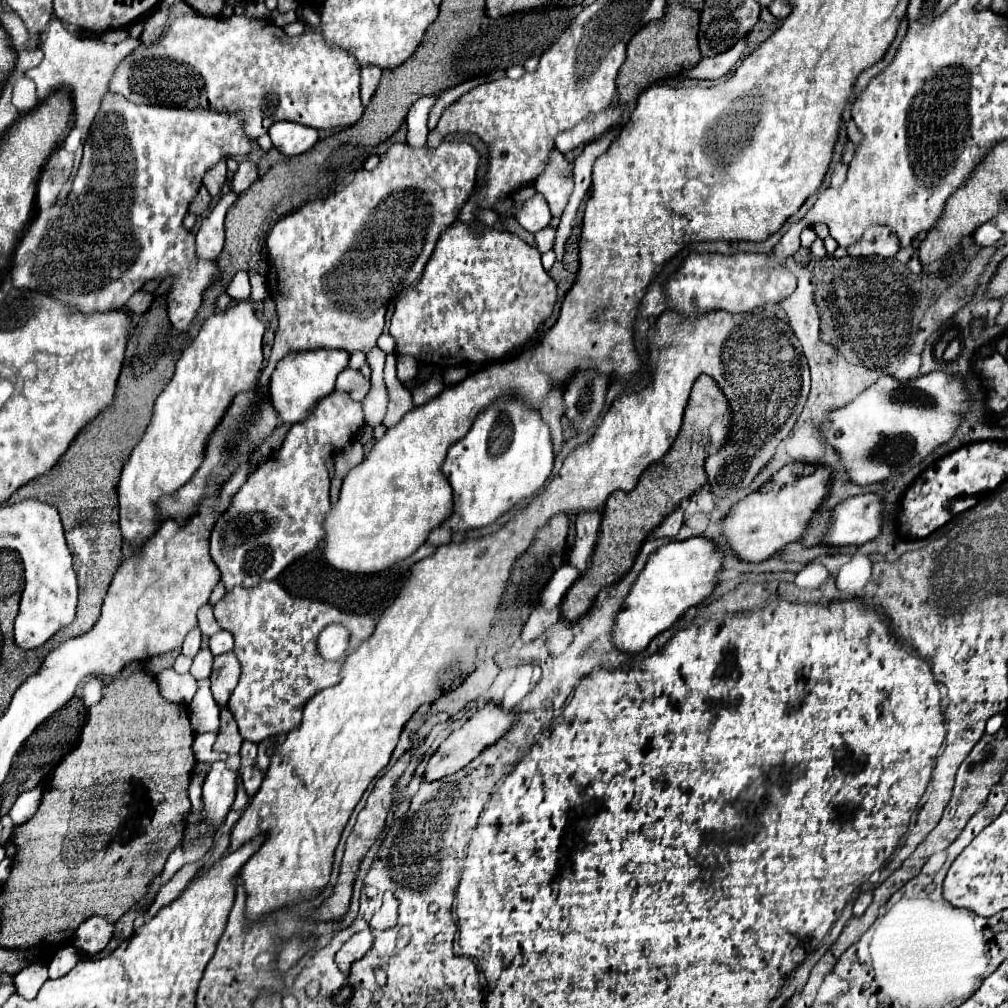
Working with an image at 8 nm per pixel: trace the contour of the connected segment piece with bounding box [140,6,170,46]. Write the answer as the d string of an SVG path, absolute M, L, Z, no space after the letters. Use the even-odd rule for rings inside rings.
M160 6L146 22L144 22L144 30L140 36L140 44L142 46L152 46L164 32L164 24L170 18L170 10L166 6Z

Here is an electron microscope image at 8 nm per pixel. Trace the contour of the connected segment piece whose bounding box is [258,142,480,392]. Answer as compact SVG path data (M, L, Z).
M442 142L436 150L410 148L392 144L380 158L380 164L368 172L358 170L354 180L326 200L302 204L294 214L282 218L268 236L268 292L276 302L278 330L268 366L262 370L258 390L266 390L276 362L290 352L330 348L346 352L370 352L384 330L384 316L390 300L412 286L440 238L456 222L460 206L466 202L476 184L480 156L468 142Z

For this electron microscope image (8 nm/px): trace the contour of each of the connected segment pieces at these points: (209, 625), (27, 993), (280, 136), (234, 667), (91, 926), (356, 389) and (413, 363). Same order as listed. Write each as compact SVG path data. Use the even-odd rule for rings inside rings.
M206 604L206 606L202 606L198 610L198 626L202 630L202 636L212 636L212 634L216 634L220 630L220 626L218 626L214 614L212 614L212 606L210 604Z
M34 962L28 964L26 968L22 968L20 972L10 976L12 984L14 984L14 992L26 1000L36 998L38 990L42 988L42 984L48 980L48 966Z
M274 122L268 130L274 146L284 154L284 156L298 156L308 152L316 140L318 140L318 130L310 126L302 126L296 122Z
M234 652L220 654L220 656L214 658L214 668L212 668L212 674L210 674L210 684L212 684L214 700L220 706L228 704L228 698L234 692L234 688L238 684L238 678L240 678L240 664L238 664Z
M102 916L88 918L88 920L76 930L74 946L80 948L82 952L94 956L94 954L102 952L102 950L106 948L106 944L110 942L112 928L114 928L114 924L108 922L108 920L102 918Z
M344 368L340 374L338 374L338 380L336 380L336 388L350 394L352 400L360 402L368 390L370 390L370 380L366 380L362 376L360 370L354 370L354 368Z
M400 356L396 368L398 368L398 380L400 382L408 382L418 374L418 360L412 358L412 356Z

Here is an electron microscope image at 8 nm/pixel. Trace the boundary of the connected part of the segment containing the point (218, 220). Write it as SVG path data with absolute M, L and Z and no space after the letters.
M236 192L224 194L214 204L210 214L202 220L202 226L196 232L196 256L200 260L216 260L218 254L222 252L222 242L224 242L222 218L226 216L226 210L236 202L236 198L238 198Z

